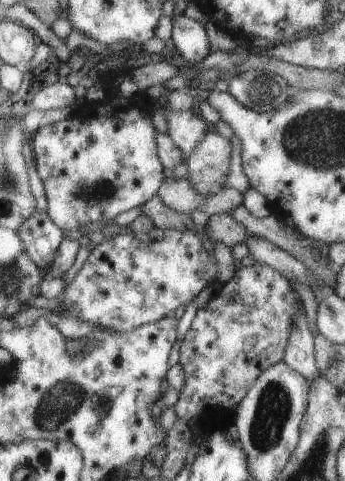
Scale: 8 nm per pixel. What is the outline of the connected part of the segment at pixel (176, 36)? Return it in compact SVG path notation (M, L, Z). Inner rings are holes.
M176 16L172 22L171 40L179 54L189 62L201 62L211 52L204 21L192 20L188 16Z

